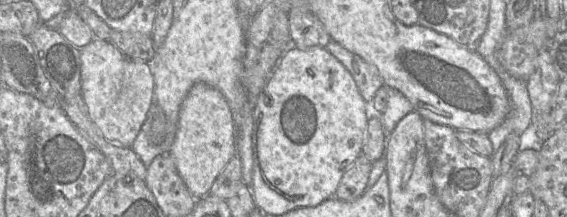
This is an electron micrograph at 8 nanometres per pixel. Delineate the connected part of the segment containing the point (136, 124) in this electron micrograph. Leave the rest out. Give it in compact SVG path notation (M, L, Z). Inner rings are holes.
M94 38L80 49L81 97L89 119L107 141L131 147L152 104L154 79L148 63L127 58L112 43Z

